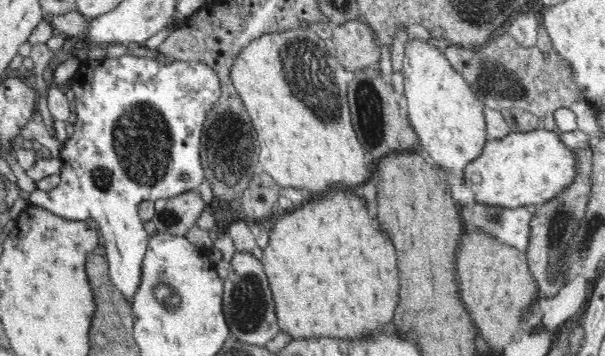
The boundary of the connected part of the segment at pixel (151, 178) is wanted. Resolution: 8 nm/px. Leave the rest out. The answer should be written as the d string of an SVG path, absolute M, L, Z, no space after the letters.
M122 55L115 59L103 59L89 60L87 57L84 59L85 64L80 64L80 67L72 78L72 88L75 96L76 106L76 121L73 123L74 132L69 137L69 141L65 146L61 146L57 159L60 161L60 179L61 183L54 187L52 190L46 192L38 189L30 194L30 200L33 204L38 205L39 208L44 208L49 212L60 216L66 220L78 220L86 221L88 218L93 218L98 222L100 227L101 236L104 237L105 246L102 249L102 253L107 258L109 264L109 276L112 283L116 286L116 289L123 296L128 299L128 303L131 305L134 294L139 290L142 279L142 260L146 257L147 249L149 248L149 236L148 232L144 229L144 222L140 219L138 214L139 204L144 200L153 200L160 198L170 198L172 196L178 196L182 192L188 192L188 190L194 190L198 188L205 178L205 169L201 165L201 136L202 131L205 130L207 124L207 118L213 105L216 104L216 100L220 98L222 94L222 88L220 88L220 78L218 74L206 66L206 64L200 61L168 61L165 63L158 62L156 59L148 57L136 57L130 55Z

